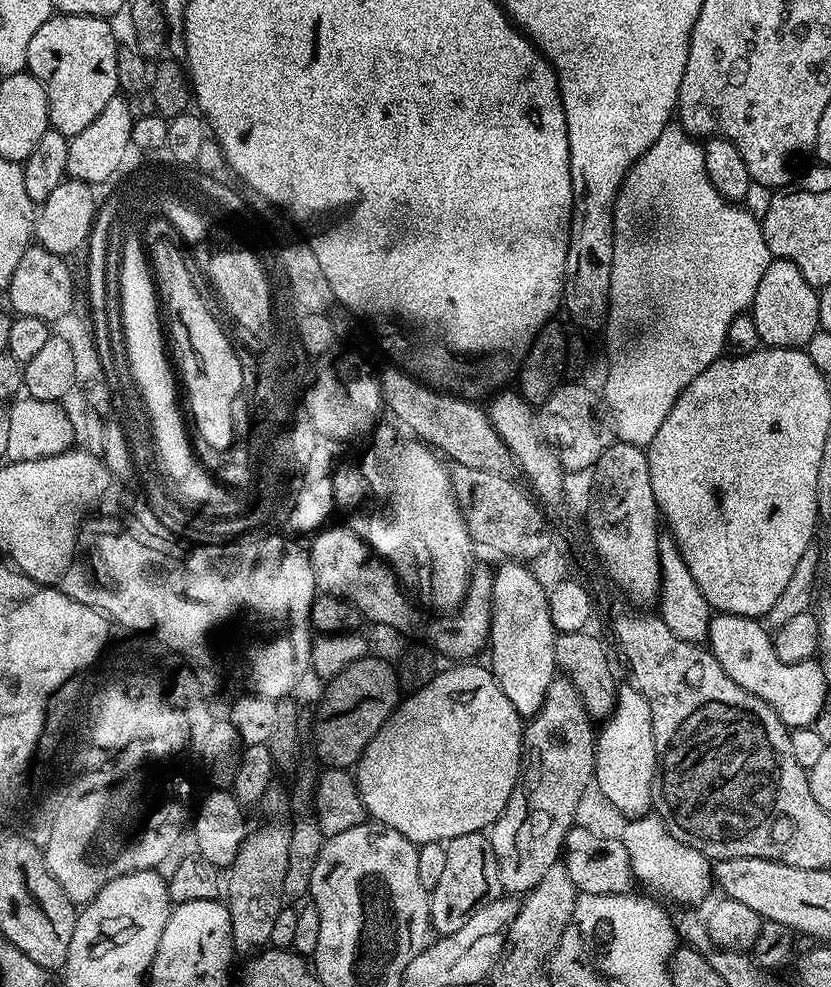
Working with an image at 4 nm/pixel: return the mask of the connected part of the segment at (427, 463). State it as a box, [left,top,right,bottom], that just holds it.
[333,427,474,610]

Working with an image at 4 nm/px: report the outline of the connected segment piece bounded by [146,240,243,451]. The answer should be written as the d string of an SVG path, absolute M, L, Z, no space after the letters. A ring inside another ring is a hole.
M151 240L146 244L146 255L150 261L155 288L164 288L161 296L168 296L168 308L172 308L172 332L176 332L176 352L180 352L180 364L184 364L184 376L188 376L188 387L192 388L192 408L196 408L196 420L200 420L200 428L195 435L200 436L207 445L222 451L231 447L236 440L232 407L237 397L237 388L242 384L242 366L239 365L239 358L225 325L223 328L216 321L216 316L208 309L207 302L200 297L180 248L181 245L176 240L168 244L164 244L164 240Z

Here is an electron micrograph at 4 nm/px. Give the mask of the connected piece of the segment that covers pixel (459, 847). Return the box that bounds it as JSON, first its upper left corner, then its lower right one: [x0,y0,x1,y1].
[429,833,503,935]

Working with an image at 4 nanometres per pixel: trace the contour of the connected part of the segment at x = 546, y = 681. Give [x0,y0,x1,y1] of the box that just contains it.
[488,559,558,718]

